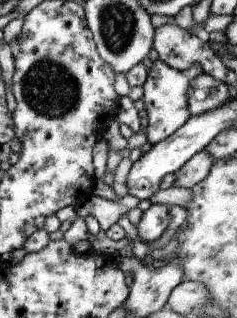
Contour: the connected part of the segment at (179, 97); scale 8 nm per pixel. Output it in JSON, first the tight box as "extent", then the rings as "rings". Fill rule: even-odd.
{"extent":[143,61,204,147],"rings":[[[153,61],[151,71],[148,71],[144,87],[143,110],[144,133],[152,147],[160,141],[173,135],[190,117],[188,110],[187,90],[192,81],[204,72],[199,63],[193,63],[189,69],[176,70],[163,61]]]}

